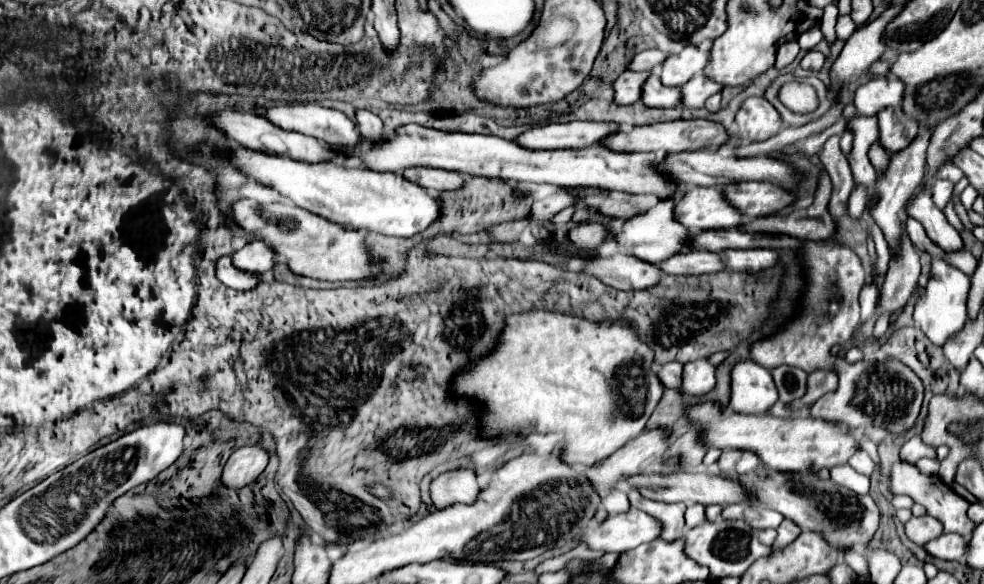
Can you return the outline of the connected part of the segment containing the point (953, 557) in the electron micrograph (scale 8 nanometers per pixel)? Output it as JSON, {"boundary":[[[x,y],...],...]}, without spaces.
{"boundary":[[[940,535],[938,539],[932,539],[930,543],[924,545],[926,553],[936,557],[936,559],[944,559],[944,561],[960,561],[962,555],[966,553],[966,541],[960,535]]]}

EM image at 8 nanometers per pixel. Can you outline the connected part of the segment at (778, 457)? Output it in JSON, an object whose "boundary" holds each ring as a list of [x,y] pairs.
{"boundary":[[[702,403],[686,409],[688,419],[696,419],[702,427],[706,447],[718,449],[744,449],[754,451],[772,471],[820,471],[848,463],[848,459],[860,449],[850,431],[840,423],[822,421],[814,417],[780,419],[774,415],[722,415],[718,403]]]}

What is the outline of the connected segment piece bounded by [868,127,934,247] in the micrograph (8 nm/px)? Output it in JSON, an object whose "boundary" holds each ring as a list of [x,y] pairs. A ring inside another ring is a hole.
{"boundary":[[[922,127],[918,133],[918,139],[914,139],[908,147],[904,147],[898,153],[890,153],[890,161],[888,167],[884,169],[884,173],[876,179],[876,183],[868,189],[868,213],[874,219],[874,223],[882,229],[886,241],[890,247],[894,247],[894,243],[898,243],[898,231],[902,231],[900,225],[900,215],[904,209],[906,199],[914,193],[914,189],[924,181],[924,173],[926,173],[926,149],[930,145],[930,137],[934,131],[930,131],[930,127]],[[878,195],[876,201],[872,201],[872,197]]]}

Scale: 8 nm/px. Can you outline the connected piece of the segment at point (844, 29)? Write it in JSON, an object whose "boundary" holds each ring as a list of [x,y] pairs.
{"boundary":[[[850,14],[837,17],[835,32],[838,39],[847,40],[856,28],[857,26],[851,19]]]}

